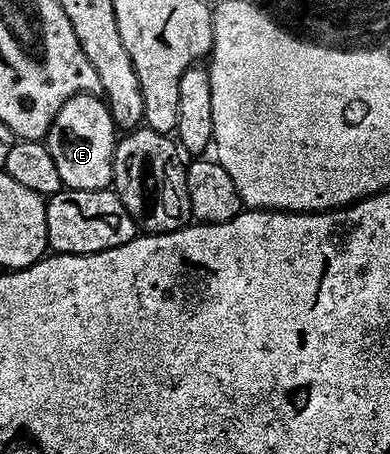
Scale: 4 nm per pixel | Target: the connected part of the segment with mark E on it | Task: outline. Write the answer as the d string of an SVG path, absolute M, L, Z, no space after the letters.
M78 93L56 115L44 138L46 150L56 159L60 179L68 189L104 189L114 179L116 126L110 109L101 96Z

